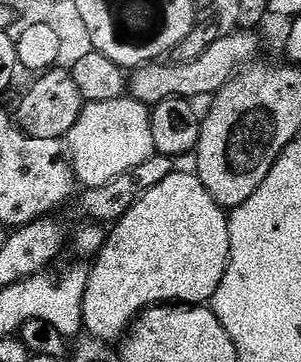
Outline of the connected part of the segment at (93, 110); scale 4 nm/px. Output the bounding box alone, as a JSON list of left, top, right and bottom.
[64,94,155,178]

